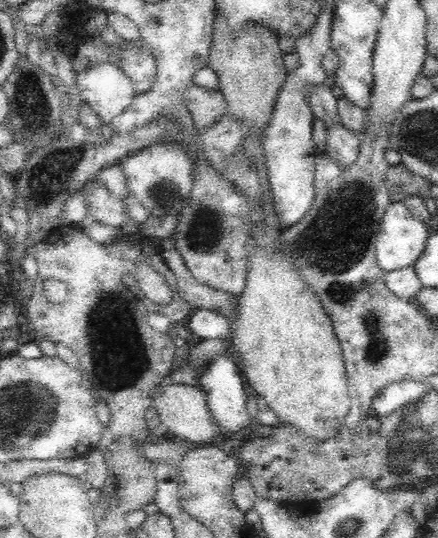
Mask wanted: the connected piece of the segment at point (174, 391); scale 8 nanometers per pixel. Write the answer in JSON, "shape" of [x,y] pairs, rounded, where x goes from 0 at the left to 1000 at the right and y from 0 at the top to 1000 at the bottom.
{"shape":[[[368,712],[349,727],[349,758],[365,783],[384,796],[386,809],[411,818],[466,825],[482,822],[500,803],[473,751],[473,732],[454,717],[409,712]]]}

